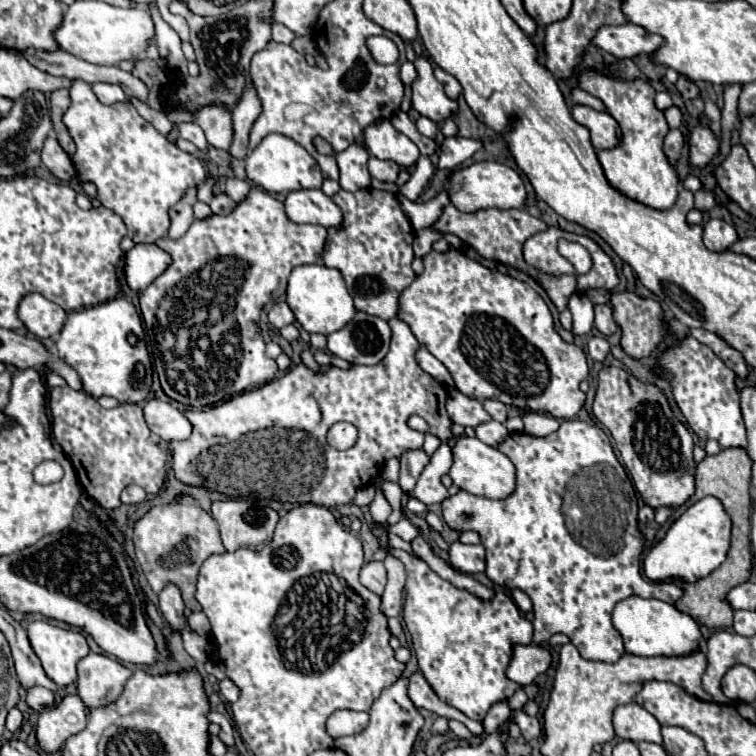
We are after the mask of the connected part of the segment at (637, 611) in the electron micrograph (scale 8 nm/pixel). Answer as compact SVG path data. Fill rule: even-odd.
M629 596L617 602L613 610L613 624L623 636L625 650L635 656L689 656L699 650L701 644L699 624L675 606L655 598L645 600L639 596Z

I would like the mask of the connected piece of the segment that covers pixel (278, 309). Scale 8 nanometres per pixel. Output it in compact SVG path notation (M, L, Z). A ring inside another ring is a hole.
M277 300L273 304L273 308L269 310L269 322L275 326L275 328L283 328L287 324L295 324L295 316L291 312L291 308L287 306L285 300Z

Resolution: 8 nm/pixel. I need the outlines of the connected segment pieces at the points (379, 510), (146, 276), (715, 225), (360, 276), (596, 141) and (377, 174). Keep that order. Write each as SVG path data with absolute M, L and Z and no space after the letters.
M377 490L377 496L375 496L375 500L371 502L371 516L373 516L373 520L375 520L375 524L383 530L383 526L387 524L387 518L389 518L389 514L391 514L391 506L389 506L389 502L385 500L385 496Z
M141 244L133 246L125 254L125 280L127 286L135 292L145 290L159 274L165 272L171 258L165 250L157 248L155 244Z
M709 220L703 228L703 244L711 252L725 252L737 240L737 232L723 220Z
M339 190L333 202L341 208L343 222L337 228L329 228L329 246L325 246L323 262L343 274L357 310L389 320L397 314L399 294L415 280L415 272L411 270L415 258L411 248L415 238L413 228L397 196L387 190L367 190L367 204L365 192Z
M583 104L573 106L571 114L577 124L581 124L589 130L591 144L595 150L609 150L619 144L619 138L617 138L619 124L615 122L615 118L611 114L597 112L597 110L583 106Z
M369 158L369 174L373 178L377 178L379 182L395 182L399 176L399 166L397 162L389 162L389 160L379 160L379 158Z

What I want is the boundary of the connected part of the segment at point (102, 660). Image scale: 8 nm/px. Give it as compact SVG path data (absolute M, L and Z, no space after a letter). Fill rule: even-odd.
M93 652L79 660L77 672L77 690L87 708L113 702L121 694L125 682L131 678L131 670L121 662Z

